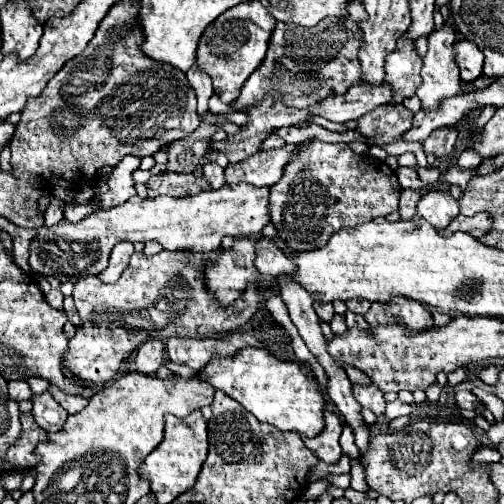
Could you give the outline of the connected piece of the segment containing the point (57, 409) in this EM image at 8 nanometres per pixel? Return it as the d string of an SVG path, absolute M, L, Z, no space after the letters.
M45 391L39 397L33 397L33 419L45 429L45 431L59 431L63 423L67 421L67 413L61 411L61 405L51 399L51 395Z

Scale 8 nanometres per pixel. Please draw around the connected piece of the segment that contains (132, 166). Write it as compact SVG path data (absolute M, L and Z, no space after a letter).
M127 155L119 161L119 165L113 169L113 175L109 179L109 191L107 193L95 193L93 205L97 211L107 211L111 207L123 205L129 197L135 195L131 173L139 167L141 159L135 155Z

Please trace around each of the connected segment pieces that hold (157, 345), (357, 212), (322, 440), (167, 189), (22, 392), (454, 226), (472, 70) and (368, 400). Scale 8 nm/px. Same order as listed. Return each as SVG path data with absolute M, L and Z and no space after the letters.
M151 339L143 345L139 345L137 355L135 355L135 369L139 373L153 375L163 363L163 349L165 349L165 345L157 339Z
M311 139L291 163L283 169L283 179L271 187L269 195L269 211L271 211L271 223L277 229L277 235L283 235L283 241L293 251L311 251L315 247L325 247L327 239L335 235L335 231L341 231L343 227L357 227L361 223L367 223L375 217L385 217L389 213L395 213L399 207L399 195L401 185L395 175L395 171L383 163L373 161L369 155L357 155L349 149L347 143L323 143L319 139Z
M327 409L327 419L325 419L325 429L313 437L307 439L303 435L303 443L307 449L311 449L321 461L325 463L335 463L339 461L339 457L343 455L341 445L339 445L339 435L341 435L341 421L337 417L337 413Z
M167 173L161 177L151 177L147 183L147 195L171 195L171 197L191 197L202 191L209 191L209 183L203 177L195 177L193 173Z
M9 381L9 397L17 403L31 399L31 387L27 381Z
M481 211L481 213L473 215L473 217L457 215L457 217L449 223L449 227L443 229L441 233L443 233L443 235L451 235L451 233L455 233L455 231L465 231L465 233L469 233L469 235L473 235L473 237L479 239L479 237L483 237L489 229L491 229L491 215L487 215L487 211Z
M457 41L455 43L455 61L461 69L461 81L473 81L481 75L483 69L483 53L471 41Z
M353 385L353 395L355 395L355 399L357 399L363 407L371 409L377 417L383 415L383 411L385 411L383 391L379 391L375 385L373 385L373 387L359 387L359 385Z

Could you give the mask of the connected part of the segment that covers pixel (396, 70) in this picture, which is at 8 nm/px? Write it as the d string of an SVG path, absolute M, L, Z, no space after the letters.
M405 35L397 39L395 51L387 57L385 71L385 81L391 83L395 93L391 103L401 103L405 97L415 95L421 81L421 57L417 55L417 49L411 39L407 39Z

